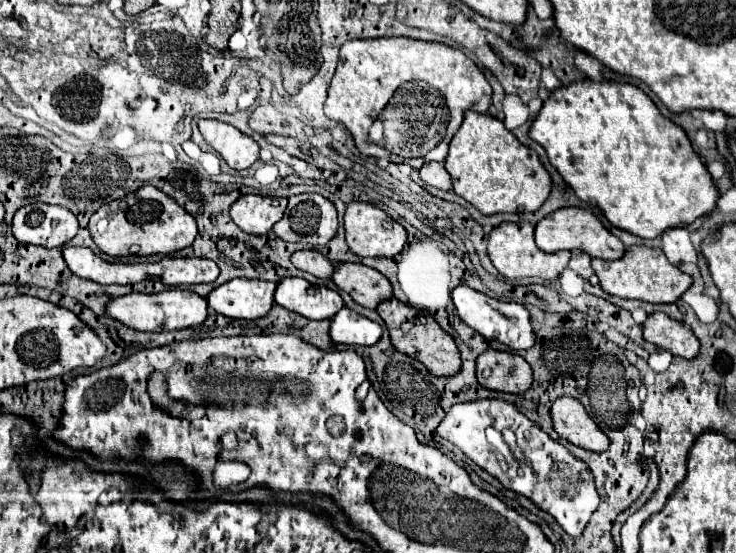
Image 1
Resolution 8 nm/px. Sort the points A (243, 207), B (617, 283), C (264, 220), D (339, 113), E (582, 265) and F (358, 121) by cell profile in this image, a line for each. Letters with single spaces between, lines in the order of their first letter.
A C
B
D F
E

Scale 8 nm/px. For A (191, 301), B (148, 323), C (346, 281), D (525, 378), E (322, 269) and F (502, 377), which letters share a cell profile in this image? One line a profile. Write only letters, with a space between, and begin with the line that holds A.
A B
C
D F
E

